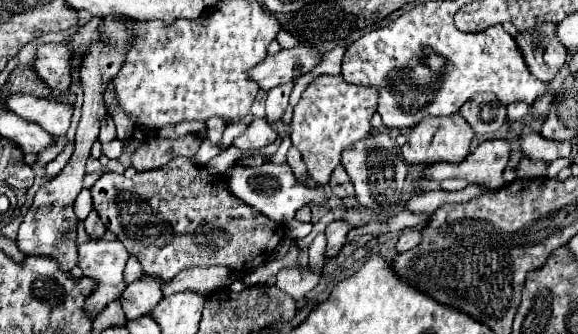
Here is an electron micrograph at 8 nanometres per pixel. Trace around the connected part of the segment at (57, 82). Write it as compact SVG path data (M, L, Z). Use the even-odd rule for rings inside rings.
M49 43L37 47L33 69L41 81L53 91L65 93L71 85L69 77L69 49L63 43Z

